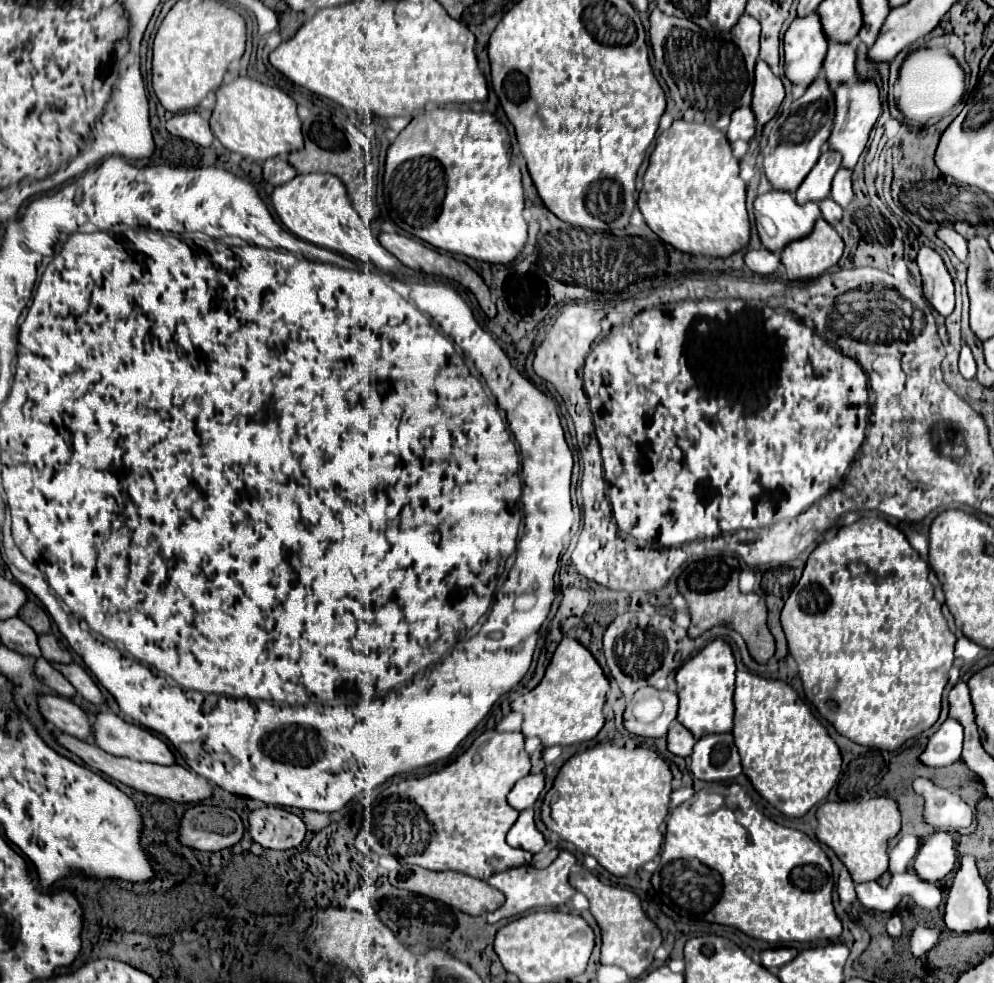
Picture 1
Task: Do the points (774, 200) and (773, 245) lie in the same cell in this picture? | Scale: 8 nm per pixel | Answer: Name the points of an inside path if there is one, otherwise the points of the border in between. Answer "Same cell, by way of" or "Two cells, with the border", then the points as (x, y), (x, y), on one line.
Same cell, by way of (782, 236)

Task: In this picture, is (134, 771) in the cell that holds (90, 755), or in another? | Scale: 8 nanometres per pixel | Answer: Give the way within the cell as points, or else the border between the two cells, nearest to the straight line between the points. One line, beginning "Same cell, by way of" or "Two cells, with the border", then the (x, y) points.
Same cell, by way of (112, 764)

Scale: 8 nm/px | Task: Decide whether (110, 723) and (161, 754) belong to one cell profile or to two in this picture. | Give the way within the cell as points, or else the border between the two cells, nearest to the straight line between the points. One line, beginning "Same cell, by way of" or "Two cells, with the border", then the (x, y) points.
Same cell, by way of (146, 750)

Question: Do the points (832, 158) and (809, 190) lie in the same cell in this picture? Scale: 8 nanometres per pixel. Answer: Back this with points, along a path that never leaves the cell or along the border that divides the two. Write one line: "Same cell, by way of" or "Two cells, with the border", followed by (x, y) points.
Same cell, by way of (832, 167), (813, 187)

